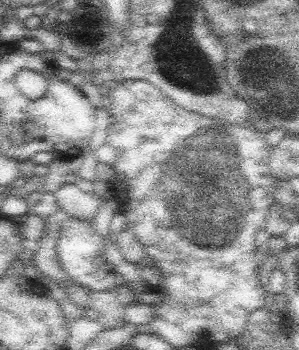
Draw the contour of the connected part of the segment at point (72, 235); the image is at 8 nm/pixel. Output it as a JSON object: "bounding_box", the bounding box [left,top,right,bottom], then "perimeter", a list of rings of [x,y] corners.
{"bounding_box":[58,216,116,292],"perimeter":[[[68,216],[60,222],[60,234],[58,234],[58,261],[68,277],[88,287],[92,292],[106,291],[115,288],[116,271],[108,259],[106,259],[106,243],[103,237],[97,233],[95,223],[86,219],[76,219]]]}

